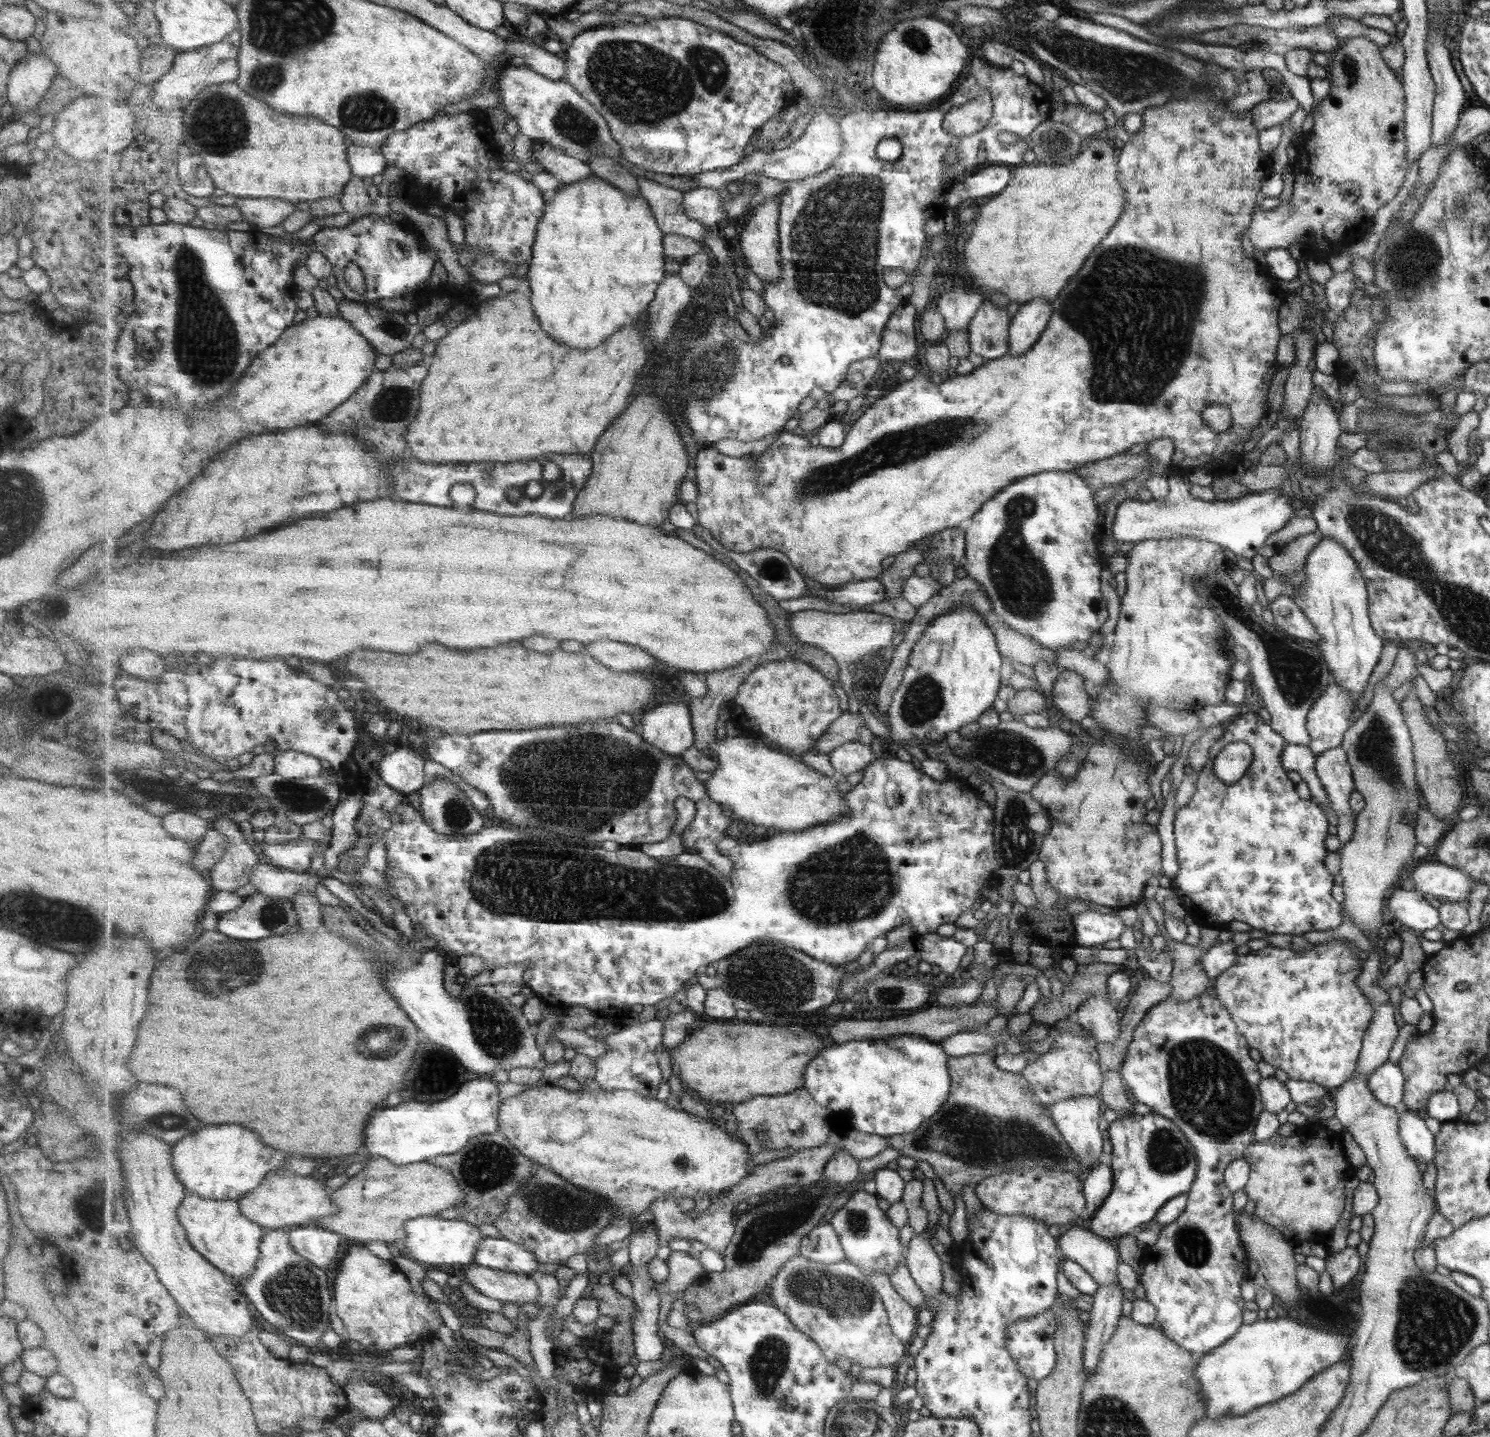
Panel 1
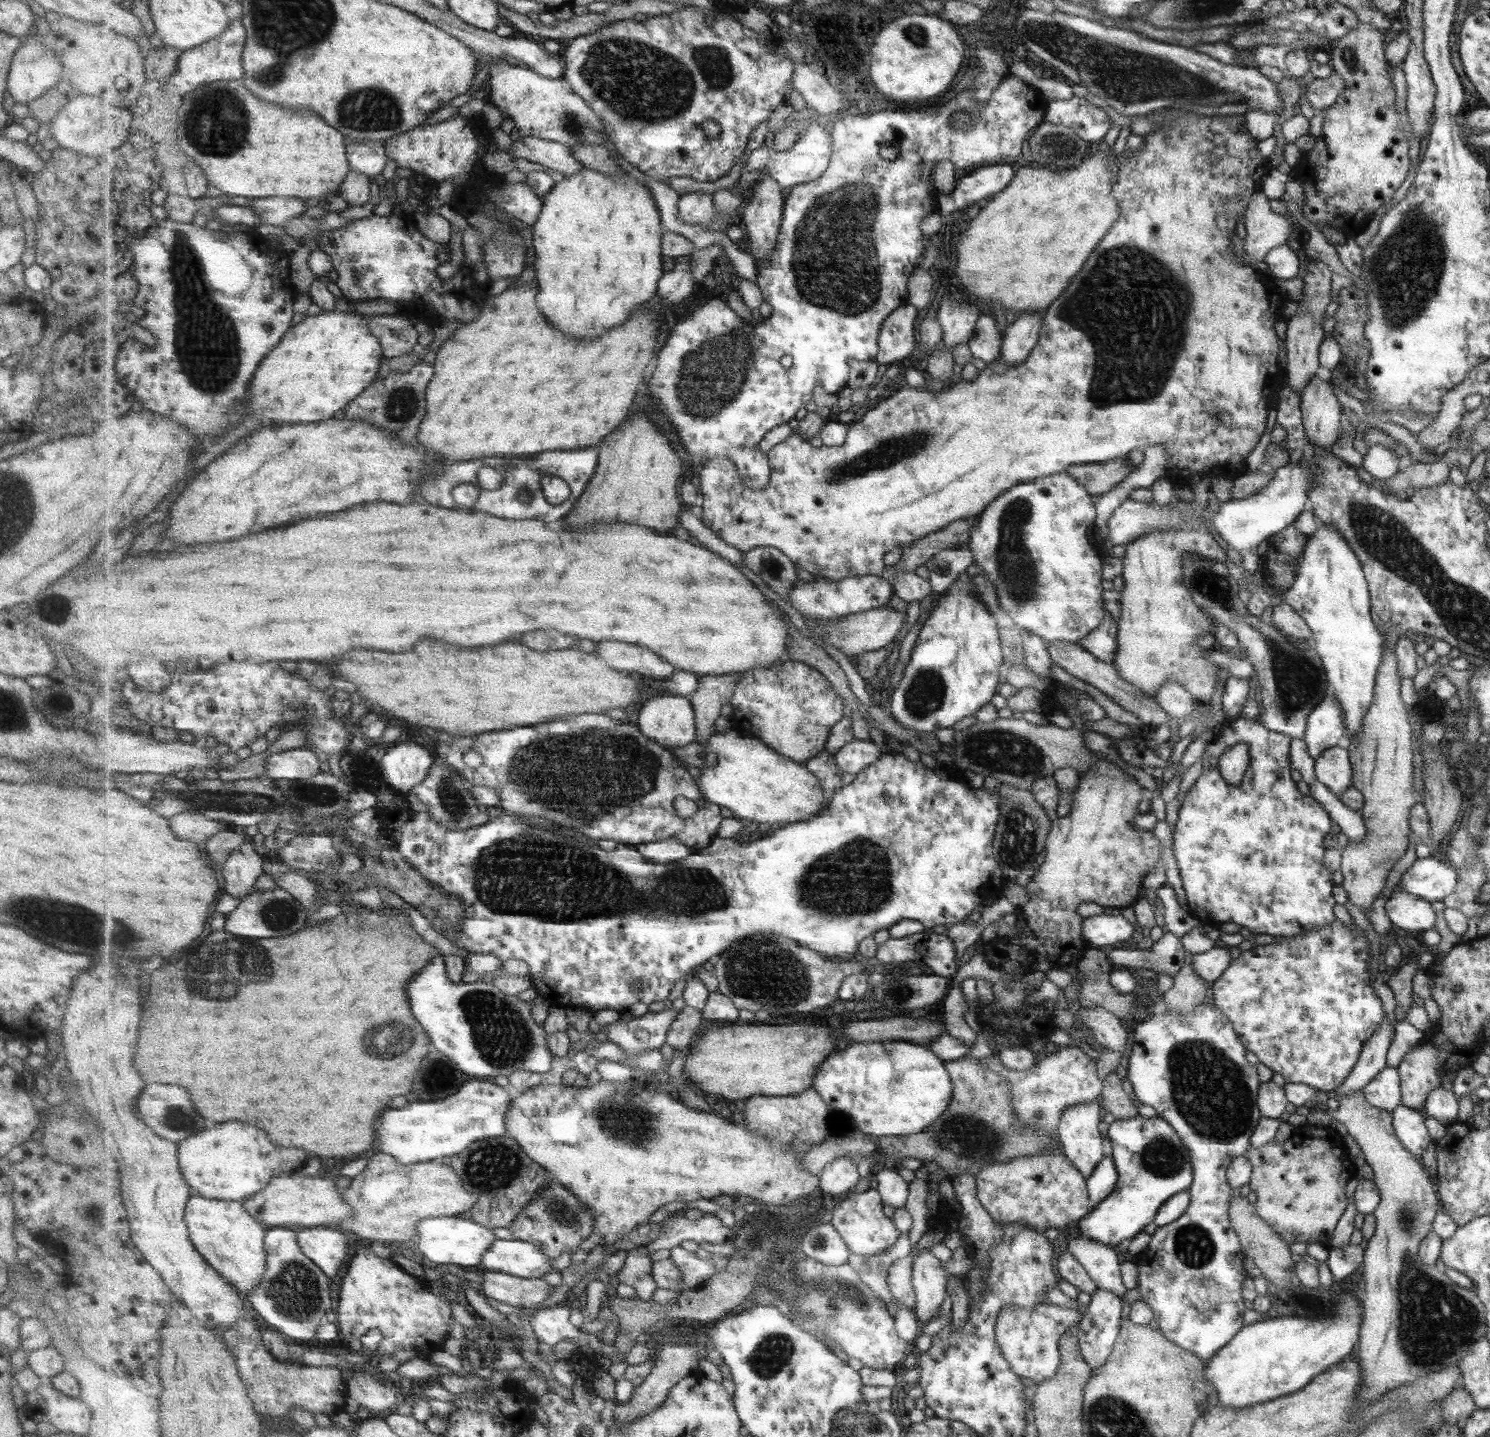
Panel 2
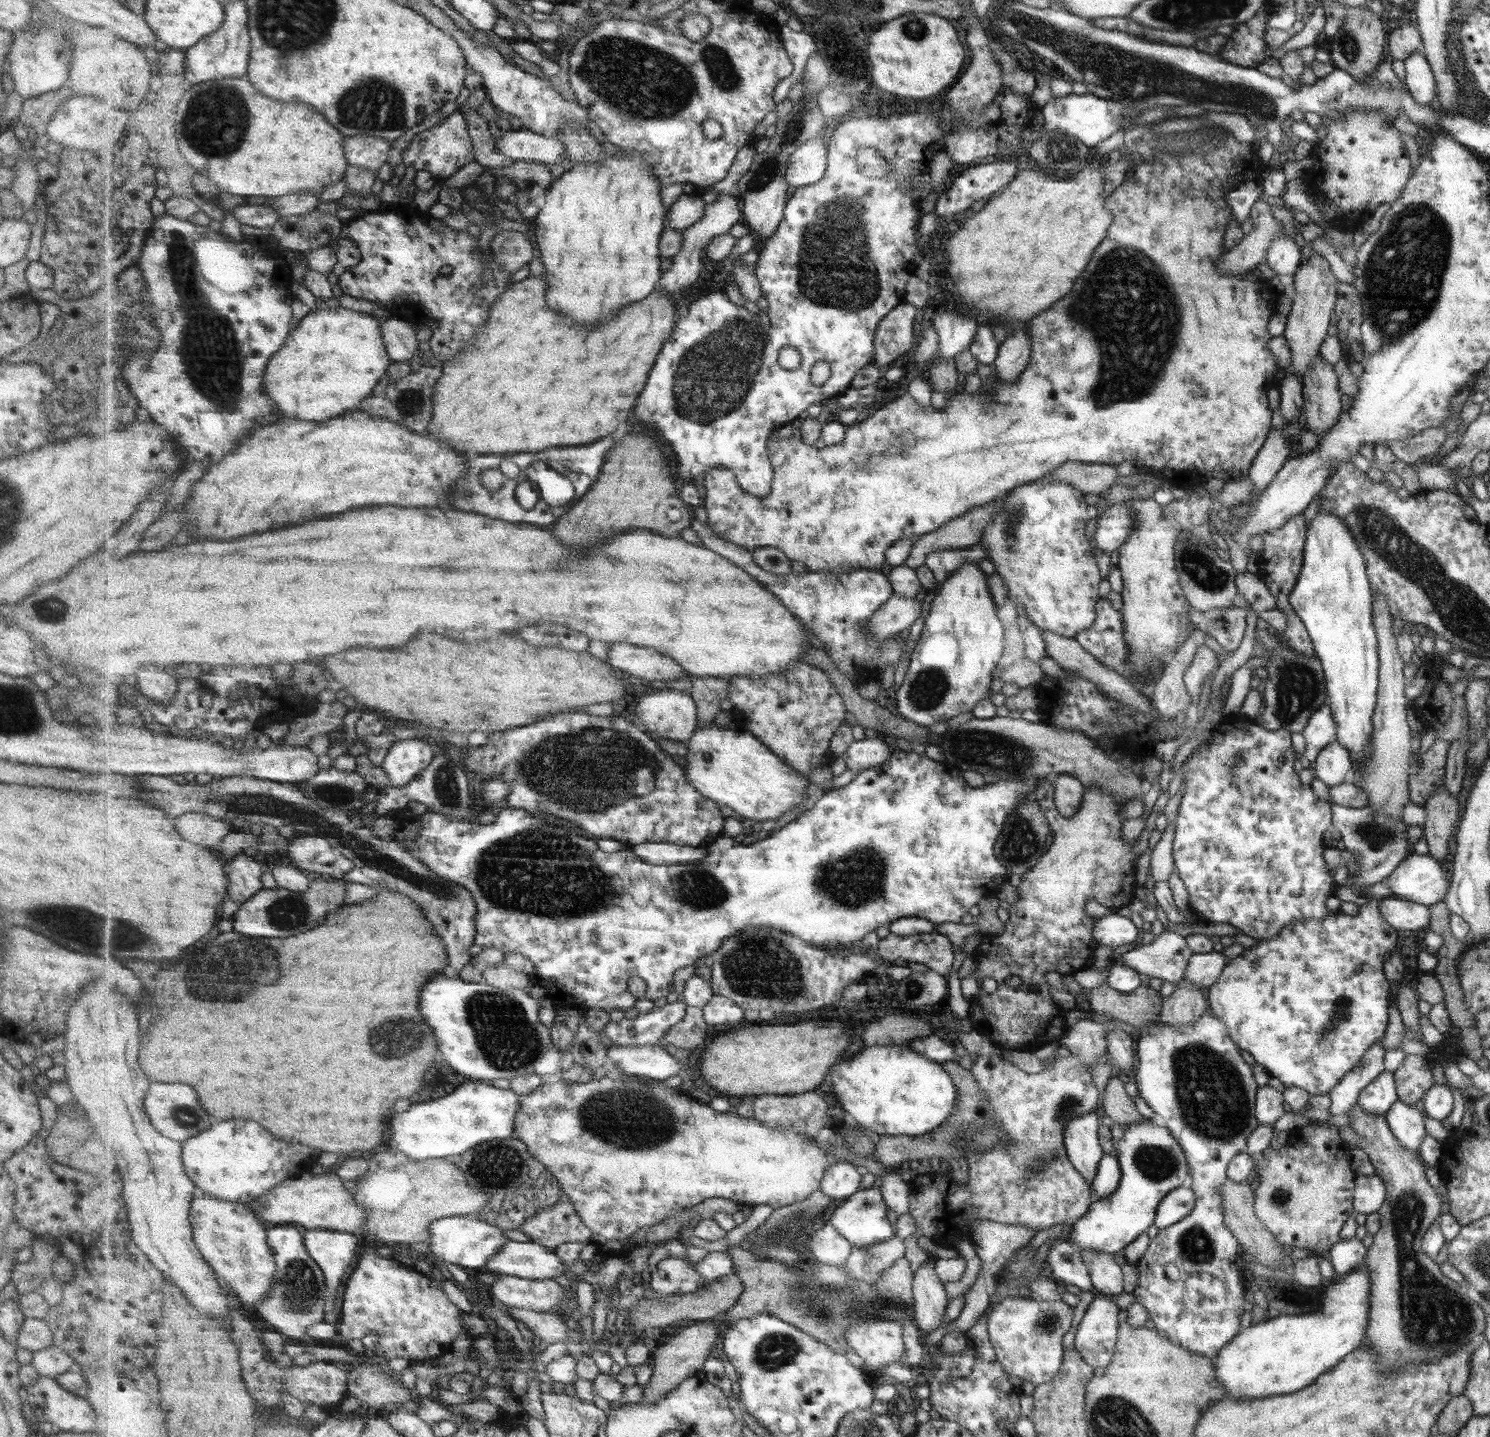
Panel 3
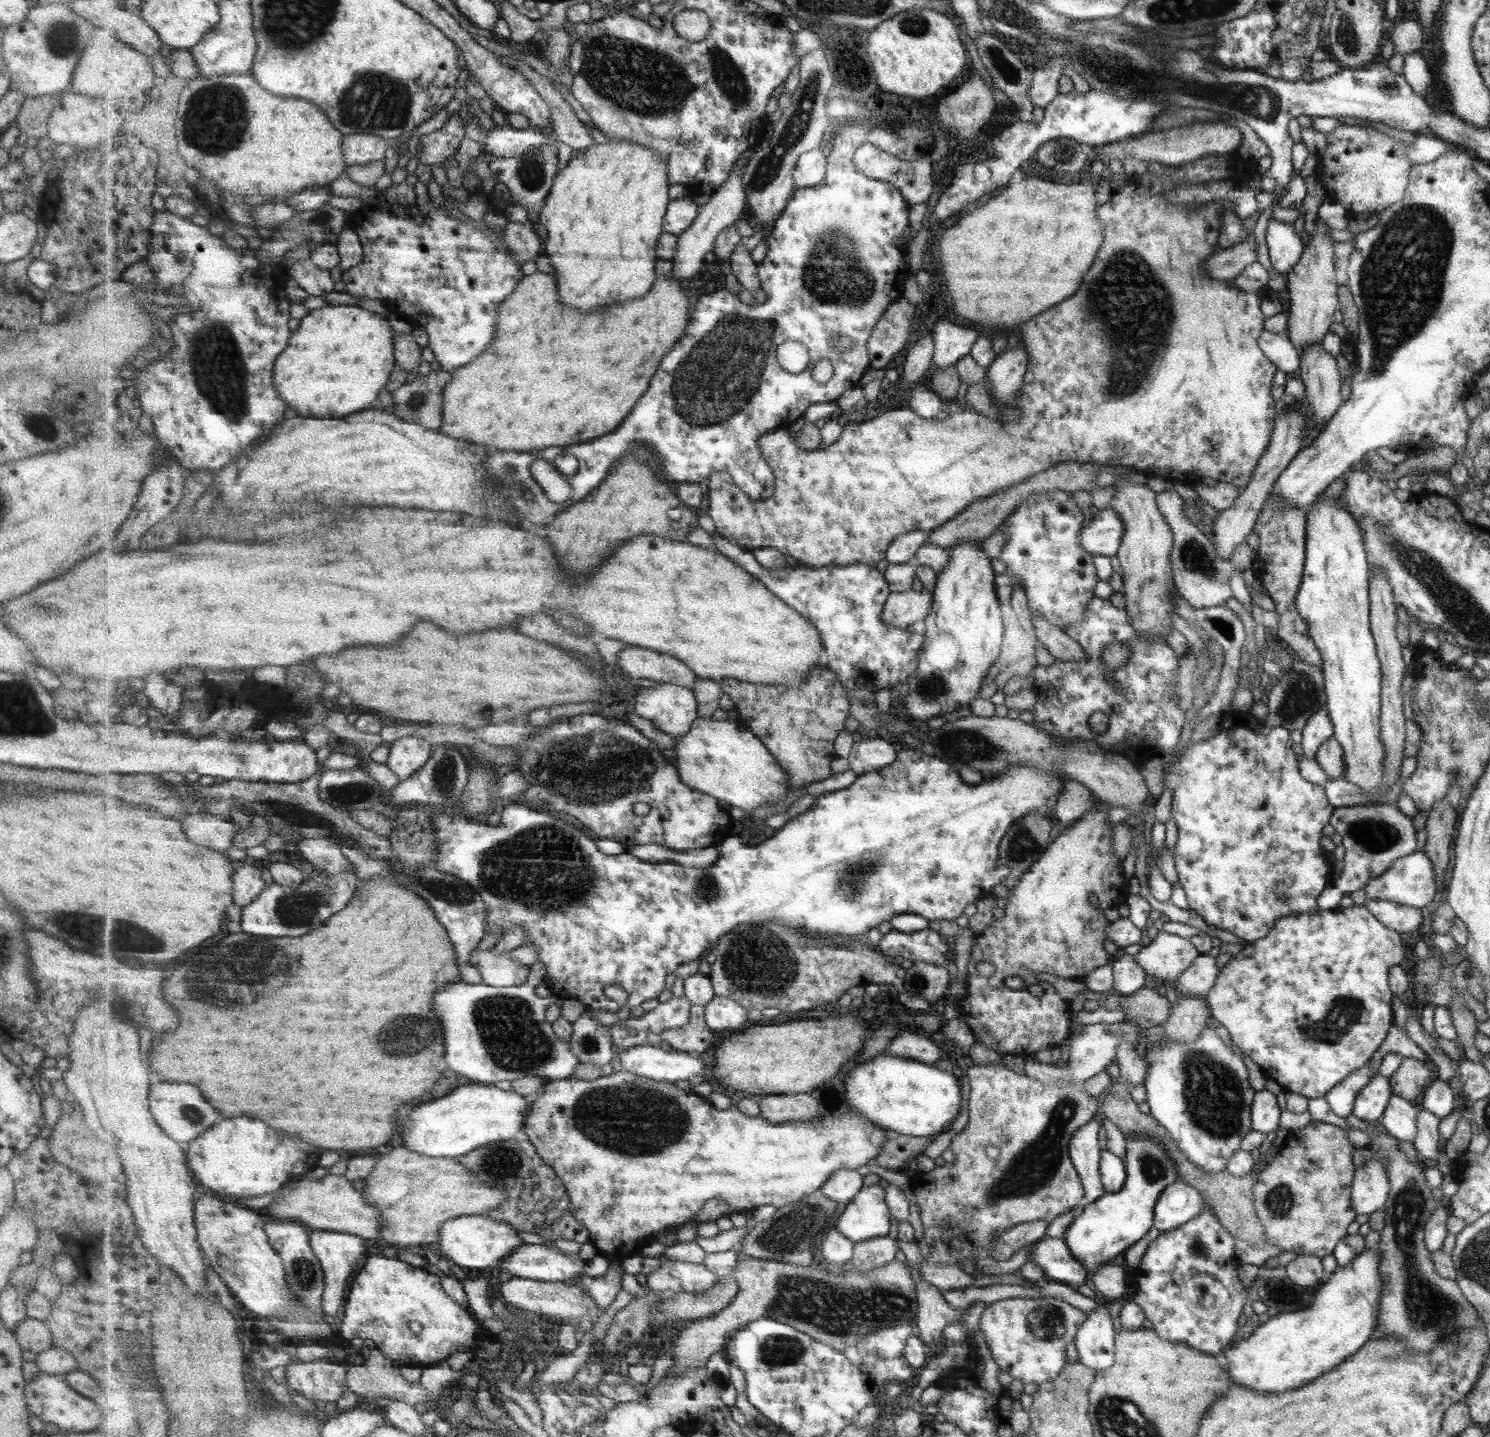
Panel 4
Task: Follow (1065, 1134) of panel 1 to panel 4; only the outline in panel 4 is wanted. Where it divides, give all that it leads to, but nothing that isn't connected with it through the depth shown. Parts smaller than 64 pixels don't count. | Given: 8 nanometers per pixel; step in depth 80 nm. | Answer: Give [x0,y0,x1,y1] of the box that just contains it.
[1069,1119,1106,1203]

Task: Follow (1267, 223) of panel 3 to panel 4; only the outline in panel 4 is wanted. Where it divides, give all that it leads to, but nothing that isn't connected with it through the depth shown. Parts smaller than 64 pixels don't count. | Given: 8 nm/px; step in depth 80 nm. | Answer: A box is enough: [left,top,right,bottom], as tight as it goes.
[1206,236,1257,281]

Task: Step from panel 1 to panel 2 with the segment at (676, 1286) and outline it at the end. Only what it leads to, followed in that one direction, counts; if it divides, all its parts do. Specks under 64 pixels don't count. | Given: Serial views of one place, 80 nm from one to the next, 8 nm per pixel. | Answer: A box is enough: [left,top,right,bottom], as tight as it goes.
[669,1245,729,1290]

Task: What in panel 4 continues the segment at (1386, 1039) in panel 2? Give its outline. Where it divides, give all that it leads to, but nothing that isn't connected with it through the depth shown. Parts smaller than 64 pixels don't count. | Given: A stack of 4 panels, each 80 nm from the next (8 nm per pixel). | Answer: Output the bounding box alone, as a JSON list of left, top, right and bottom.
[1324,1065,1371,1118]

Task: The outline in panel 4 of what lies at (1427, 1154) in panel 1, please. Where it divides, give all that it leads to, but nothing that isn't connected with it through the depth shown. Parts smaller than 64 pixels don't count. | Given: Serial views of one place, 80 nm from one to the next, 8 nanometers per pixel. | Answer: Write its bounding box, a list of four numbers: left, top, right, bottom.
[1379,1094,1417,1145]

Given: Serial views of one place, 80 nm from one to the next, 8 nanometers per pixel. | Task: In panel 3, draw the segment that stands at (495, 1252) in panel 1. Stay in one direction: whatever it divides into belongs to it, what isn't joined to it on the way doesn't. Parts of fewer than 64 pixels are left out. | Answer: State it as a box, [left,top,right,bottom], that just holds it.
[485,1241,565,1280]

